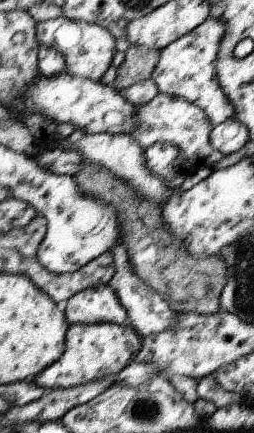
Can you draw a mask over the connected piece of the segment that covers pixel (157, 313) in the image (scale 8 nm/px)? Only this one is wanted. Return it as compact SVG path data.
M122 244L111 248L115 264L114 276L109 285L115 290L122 306L127 310L128 322L131 327L142 337L149 334L165 331L174 325L177 326L177 314L173 308L162 298L158 292L150 288L135 272L126 247Z

